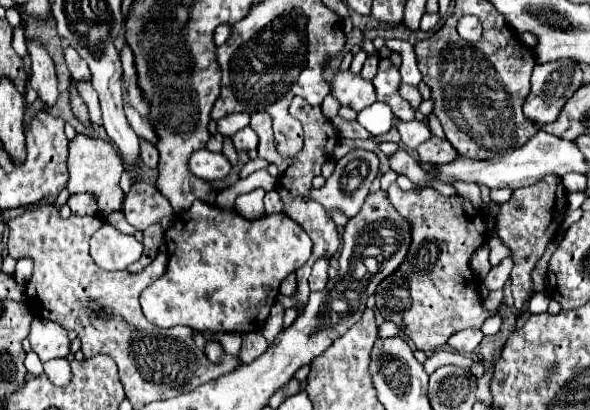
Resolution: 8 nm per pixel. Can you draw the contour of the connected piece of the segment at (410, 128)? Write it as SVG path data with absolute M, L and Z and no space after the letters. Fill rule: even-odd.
M410 120L410 122L398 122L396 124L400 136L402 136L402 142L406 148L410 150L416 150L420 144L424 144L432 134L430 134L430 128L420 122L420 120Z

